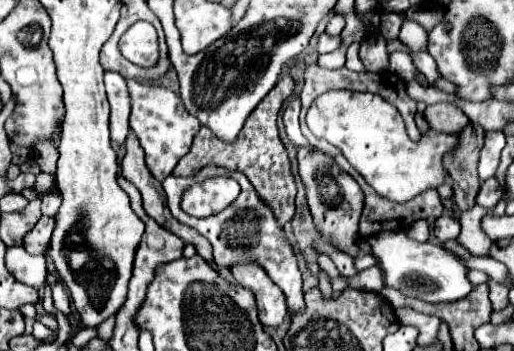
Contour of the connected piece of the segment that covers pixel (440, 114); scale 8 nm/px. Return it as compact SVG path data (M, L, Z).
M435 104L425 112L427 122L433 130L455 134L469 124L469 118L455 104Z

